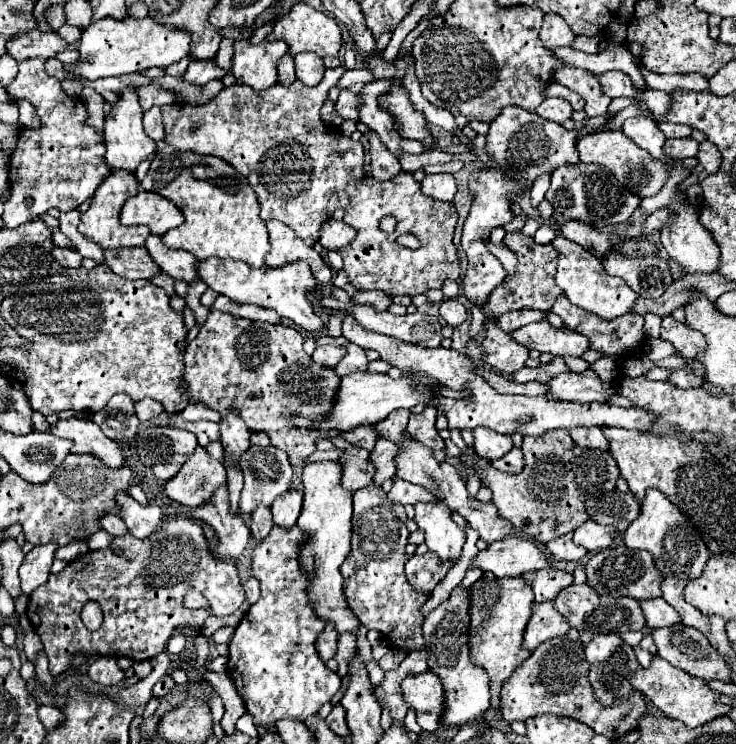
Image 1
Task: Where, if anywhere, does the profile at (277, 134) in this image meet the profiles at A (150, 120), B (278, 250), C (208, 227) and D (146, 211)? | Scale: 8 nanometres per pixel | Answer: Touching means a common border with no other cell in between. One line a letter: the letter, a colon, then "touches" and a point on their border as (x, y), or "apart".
A: touches (163, 123)
B: touches (292, 229)
C: touches (233, 168)
D: apart

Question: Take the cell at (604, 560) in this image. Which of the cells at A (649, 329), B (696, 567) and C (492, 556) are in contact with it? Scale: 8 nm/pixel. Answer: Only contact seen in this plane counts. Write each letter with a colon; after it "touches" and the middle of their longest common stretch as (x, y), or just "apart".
A: apart
B: touches (654, 561)
C: apart

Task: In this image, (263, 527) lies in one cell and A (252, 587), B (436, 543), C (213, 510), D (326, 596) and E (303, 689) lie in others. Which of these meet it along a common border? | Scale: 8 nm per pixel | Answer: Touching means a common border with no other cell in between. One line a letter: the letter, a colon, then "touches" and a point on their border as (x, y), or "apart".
A: apart
B: apart
C: touches (248, 527)
D: apart
E: touches (267, 534)

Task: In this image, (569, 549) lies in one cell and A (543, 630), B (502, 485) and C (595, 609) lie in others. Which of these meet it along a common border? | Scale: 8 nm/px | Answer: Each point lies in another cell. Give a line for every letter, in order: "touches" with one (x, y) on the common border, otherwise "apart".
A: apart
B: touches (559, 536)
C: apart

